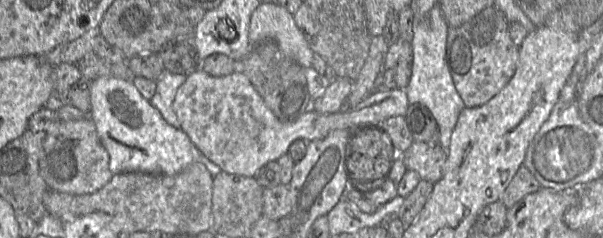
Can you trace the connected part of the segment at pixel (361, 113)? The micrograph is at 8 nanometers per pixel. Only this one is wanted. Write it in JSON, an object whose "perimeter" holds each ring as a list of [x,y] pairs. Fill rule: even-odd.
{"perimeter":[[[201,68],[186,76],[173,101],[173,110],[181,129],[199,153],[222,171],[245,177],[254,177],[266,163],[277,161],[288,153],[290,144],[297,139],[309,142],[323,139],[334,130],[377,127],[390,117],[404,117],[408,106],[405,90],[395,87],[387,91],[374,91],[353,108],[344,108],[331,114],[307,111],[293,123],[282,123],[265,105],[241,70],[237,69],[226,76],[211,76]]]}

